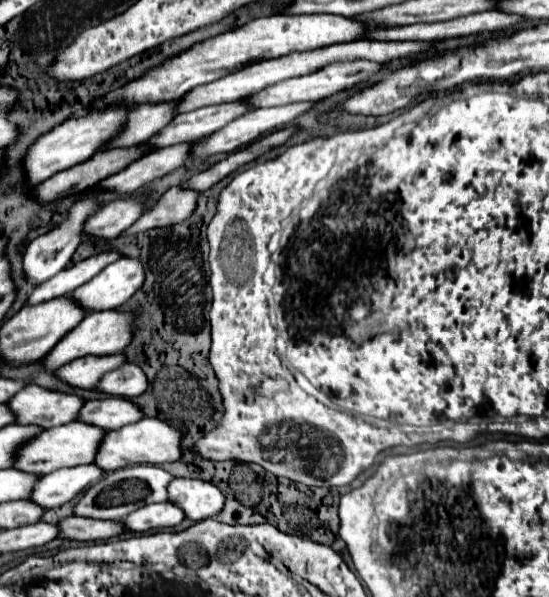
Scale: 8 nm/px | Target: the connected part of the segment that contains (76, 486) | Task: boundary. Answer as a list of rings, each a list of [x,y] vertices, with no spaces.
[[[95,463],[57,469],[57,471],[45,475],[41,481],[37,481],[31,501],[39,503],[45,509],[59,507],[63,503],[73,501],[79,493],[83,493],[87,487],[91,487],[95,481],[99,481],[103,475],[105,475],[105,471],[101,467],[97,467]]]

